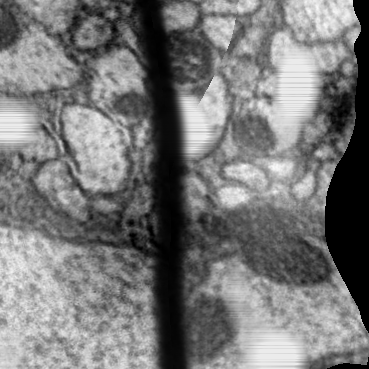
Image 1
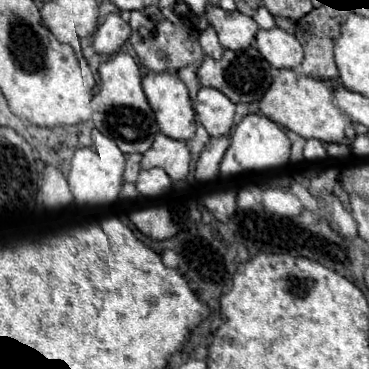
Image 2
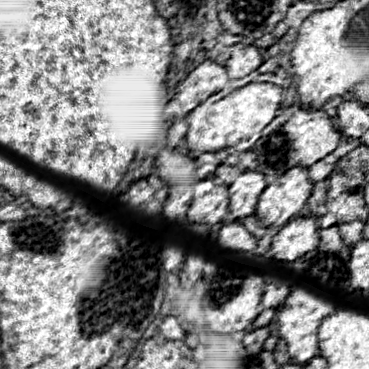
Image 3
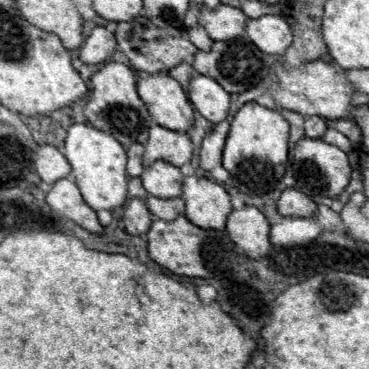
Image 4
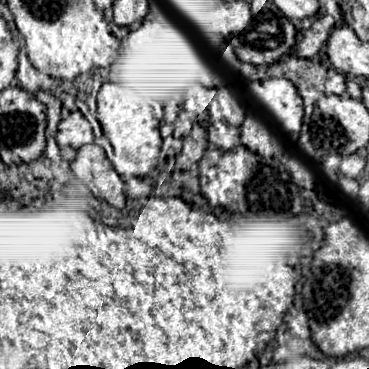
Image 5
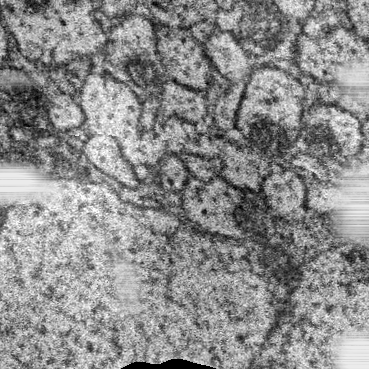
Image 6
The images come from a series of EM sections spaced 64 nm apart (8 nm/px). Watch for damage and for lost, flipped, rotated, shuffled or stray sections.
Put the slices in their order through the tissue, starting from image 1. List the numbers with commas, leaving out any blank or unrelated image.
1, 5, 3, 6, 4, 2

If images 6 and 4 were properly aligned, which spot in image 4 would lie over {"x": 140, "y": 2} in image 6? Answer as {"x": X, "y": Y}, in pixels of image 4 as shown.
{"x": 119, "y": 49}

